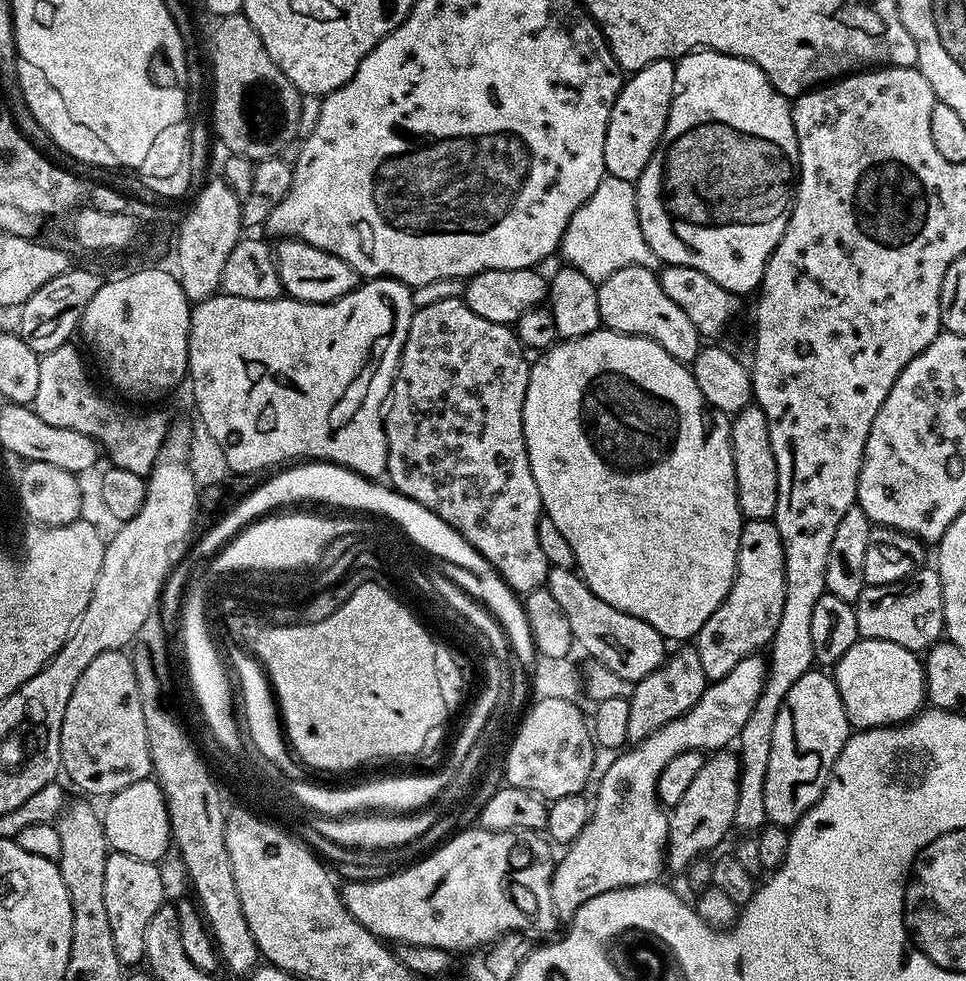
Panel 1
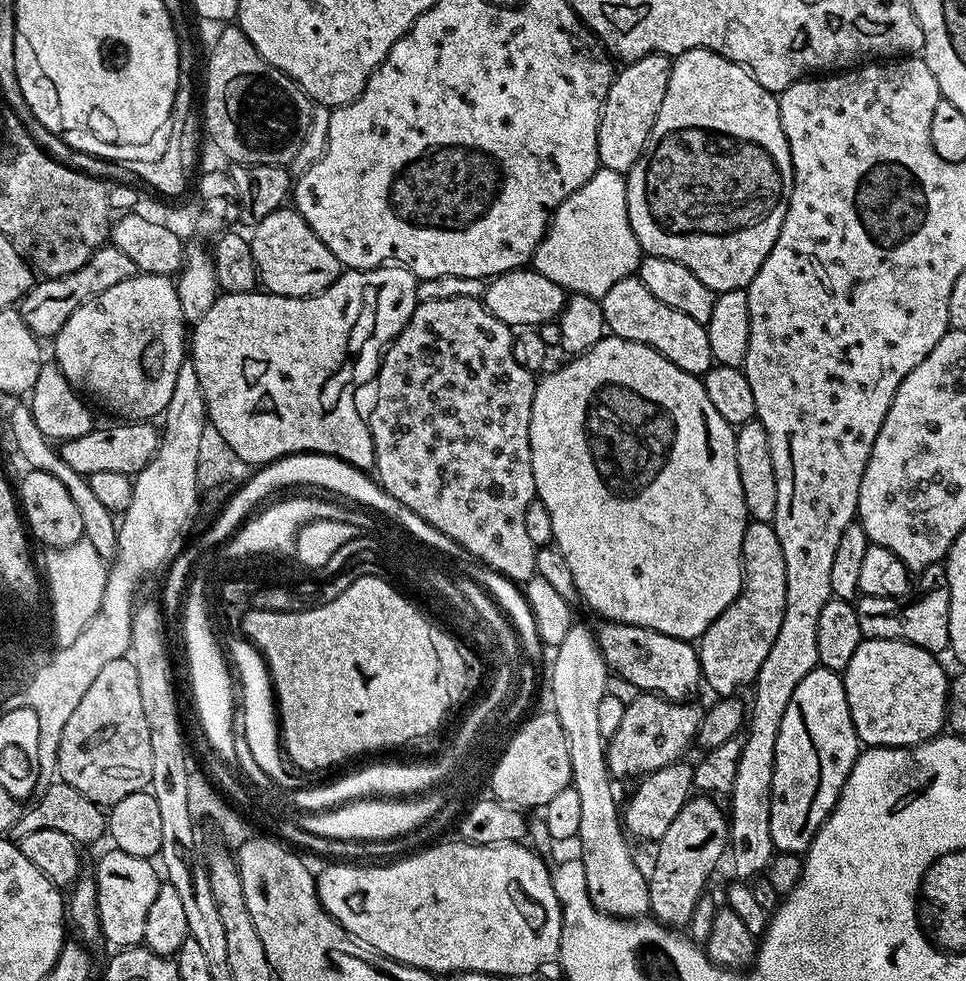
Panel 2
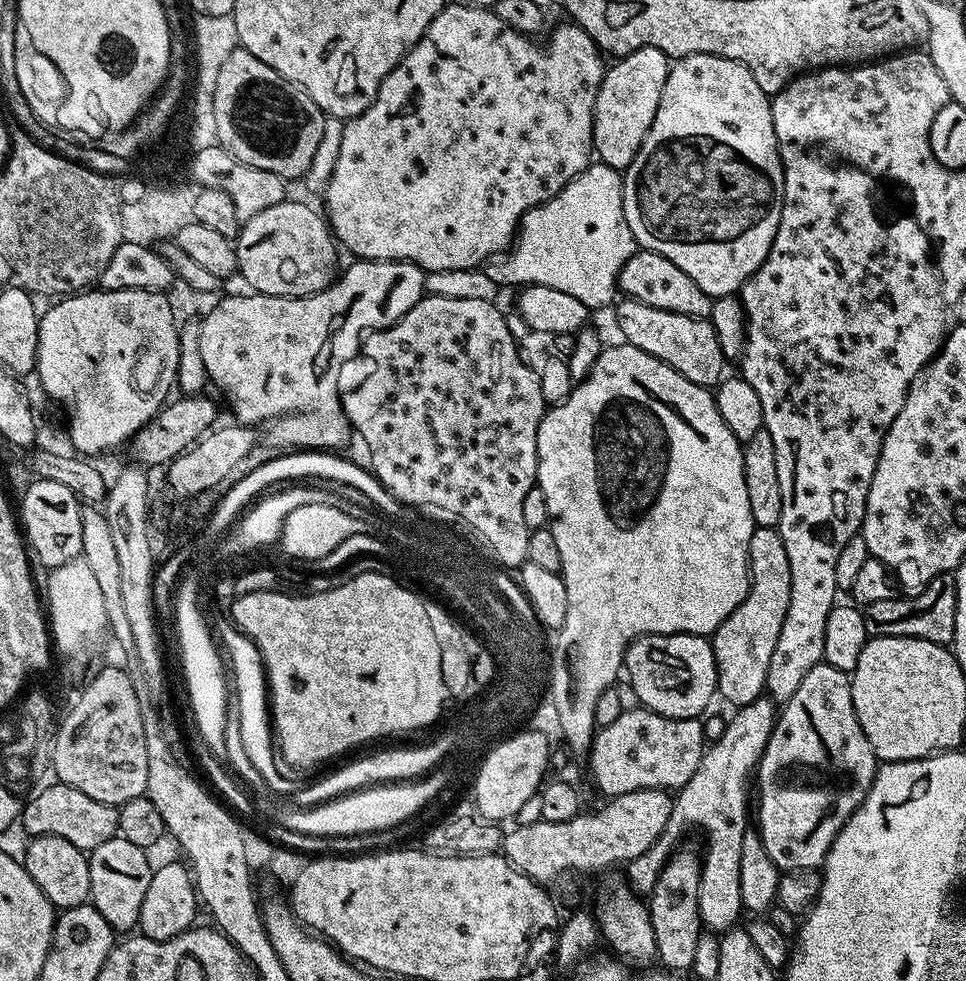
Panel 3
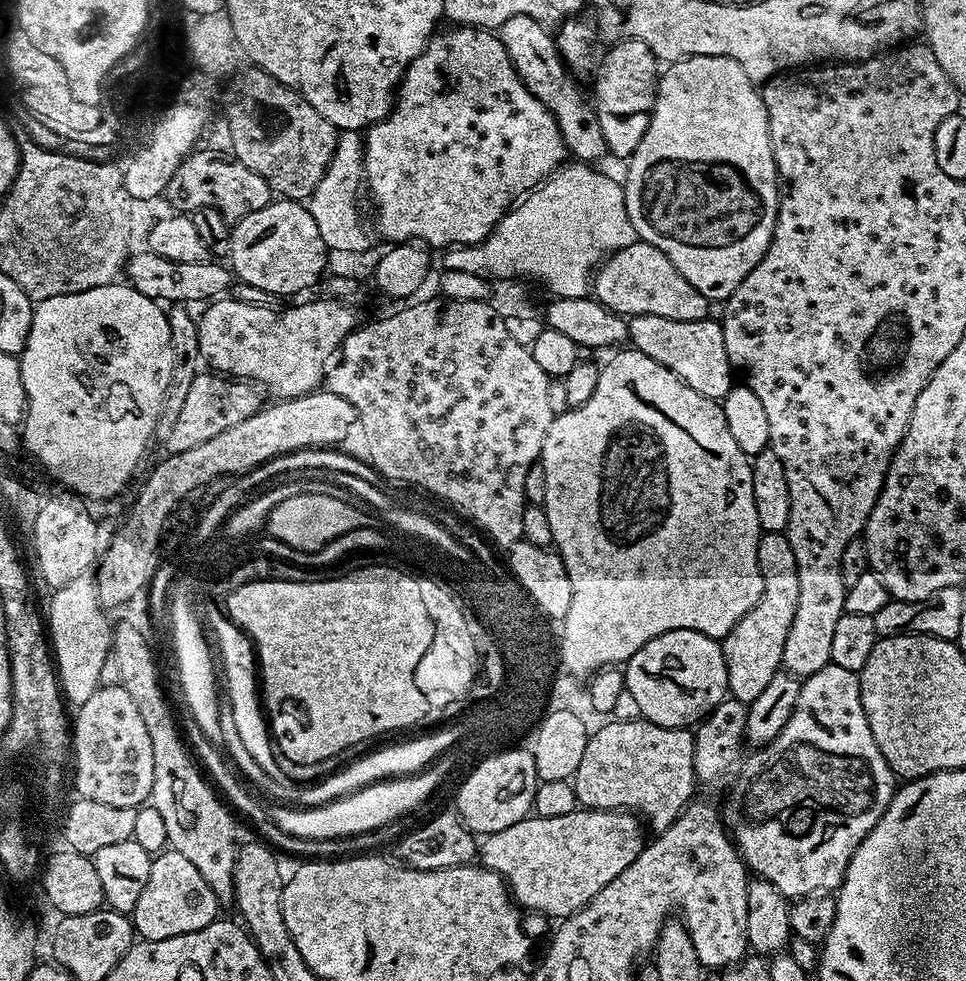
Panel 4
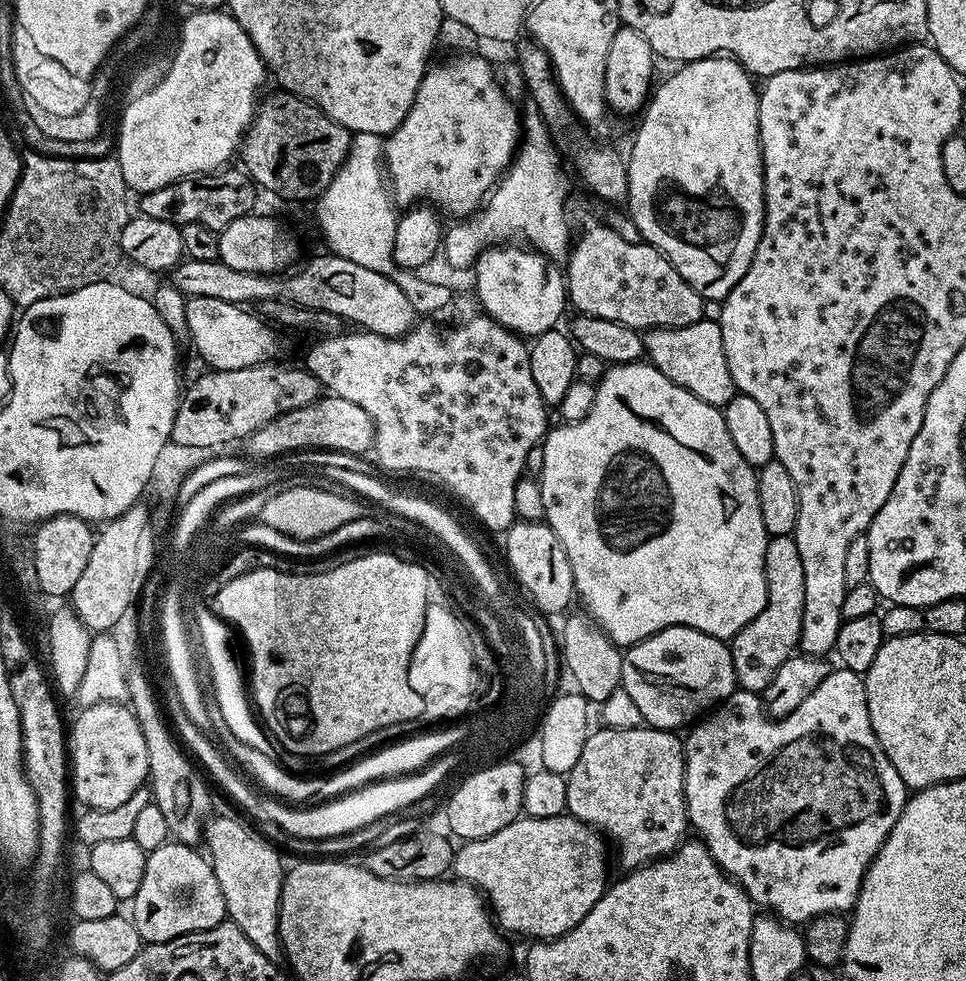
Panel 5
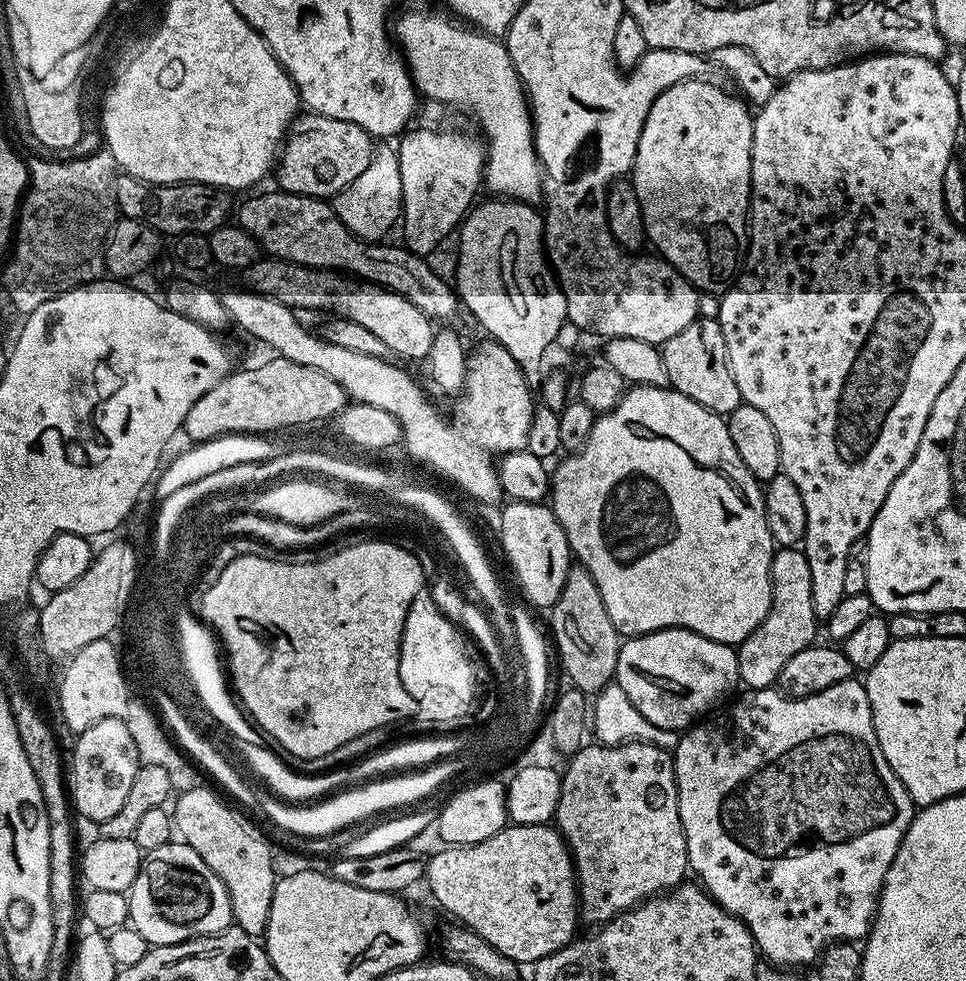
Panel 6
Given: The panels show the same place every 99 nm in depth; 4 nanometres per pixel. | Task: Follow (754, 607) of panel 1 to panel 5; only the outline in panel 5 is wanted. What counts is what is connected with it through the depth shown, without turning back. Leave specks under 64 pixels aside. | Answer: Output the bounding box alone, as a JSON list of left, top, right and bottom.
[730,536,806,694]

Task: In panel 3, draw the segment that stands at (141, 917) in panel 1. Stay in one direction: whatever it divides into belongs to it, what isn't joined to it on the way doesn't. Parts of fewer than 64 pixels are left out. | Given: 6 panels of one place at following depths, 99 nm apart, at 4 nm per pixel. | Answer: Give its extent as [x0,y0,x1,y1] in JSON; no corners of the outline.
[88,834,154,934]

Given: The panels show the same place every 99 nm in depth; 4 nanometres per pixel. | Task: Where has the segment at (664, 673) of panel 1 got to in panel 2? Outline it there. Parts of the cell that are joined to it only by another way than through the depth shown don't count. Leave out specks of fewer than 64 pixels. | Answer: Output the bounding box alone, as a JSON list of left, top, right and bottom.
[607,692,705,777]

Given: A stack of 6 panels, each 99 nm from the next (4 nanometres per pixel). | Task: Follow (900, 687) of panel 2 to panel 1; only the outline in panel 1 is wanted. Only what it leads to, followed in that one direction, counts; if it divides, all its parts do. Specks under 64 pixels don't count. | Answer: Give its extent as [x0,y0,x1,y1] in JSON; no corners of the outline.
[834,638,926,730]

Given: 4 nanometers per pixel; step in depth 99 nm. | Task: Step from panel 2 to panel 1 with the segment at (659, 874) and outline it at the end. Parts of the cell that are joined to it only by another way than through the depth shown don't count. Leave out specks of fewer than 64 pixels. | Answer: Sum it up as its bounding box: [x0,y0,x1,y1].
[666,750,740,874]

